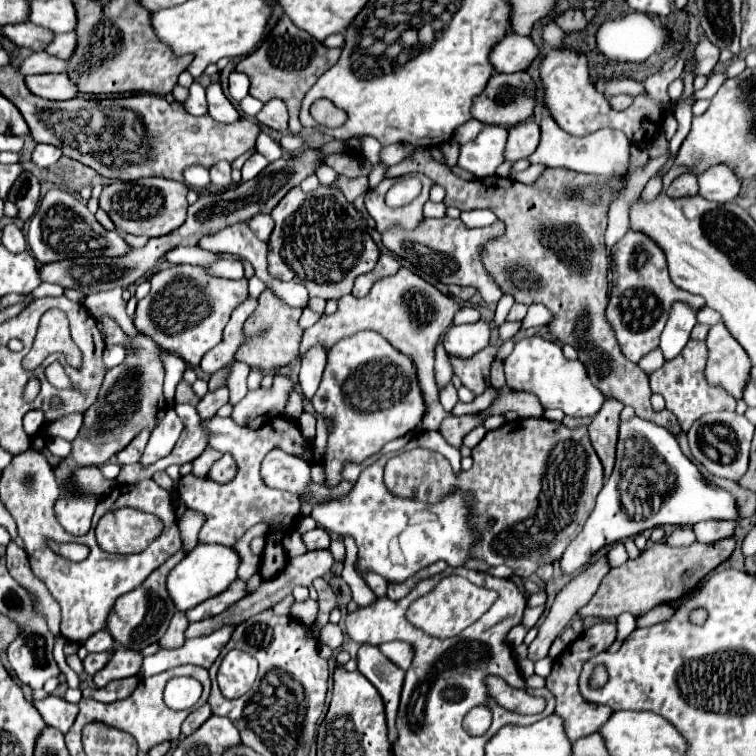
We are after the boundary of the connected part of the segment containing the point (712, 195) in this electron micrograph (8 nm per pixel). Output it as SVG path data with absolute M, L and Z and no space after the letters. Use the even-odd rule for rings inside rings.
M717 164L697 176L699 196L713 202L731 202L741 192L741 178L725 164Z

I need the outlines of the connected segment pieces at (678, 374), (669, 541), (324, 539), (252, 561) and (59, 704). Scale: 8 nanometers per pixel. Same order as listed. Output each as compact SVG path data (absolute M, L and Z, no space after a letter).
M689 340L689 344L683 348L683 352L679 356L665 362L659 370L655 370L649 376L651 390L665 398L667 410L677 416L677 422L683 432L687 432L691 428L693 420L701 418L707 412L719 412L719 410L733 412L735 410L735 398L731 394L727 394L721 386L707 382L707 378L705 378L707 354L709 354L709 350L707 350L705 342Z
M675 528L669 538L665 538L667 546L691 546L695 542L695 532L691 528Z
M315 528L307 534L303 534L303 540L307 544L307 550L321 550L321 548L329 548L331 538L323 528Z
M257 524L257 528L251 528L251 530L243 536L241 544L235 544L235 546L233 546L233 548L241 554L241 564L239 564L239 574L237 574L237 578L243 580L243 582L247 582L247 580L257 572L259 556L253 556L251 550L249 550L249 544L251 544L251 540L253 540L255 536L265 536L265 526L263 526L263 524Z
M47 696L45 700L37 700L35 708L41 714L41 718L45 720L45 724L61 730L63 734L69 732L69 728L75 722L75 716L79 712L77 704L69 704L57 696Z

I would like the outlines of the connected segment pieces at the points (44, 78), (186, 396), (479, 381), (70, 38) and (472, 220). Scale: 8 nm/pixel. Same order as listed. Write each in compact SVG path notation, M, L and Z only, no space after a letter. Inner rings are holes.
M35 74L25 76L29 90L45 100L69 100L79 94L77 84L65 74Z
M183 380L183 382L179 382L179 386L177 386L177 394L175 394L175 402L195 406L199 400L201 400L201 398L193 392L193 388L191 388L185 380Z
M497 342L495 346L489 346L471 358L461 358L455 354L449 354L453 372L461 380L463 386L473 390L475 394L483 394L489 388L489 370L491 370L491 362L493 362L499 346L501 344Z
M67 32L67 34L61 34L61 36L55 36L53 44L49 44L49 48L45 52L57 56L57 58L69 58L73 56L77 48L77 34L75 32Z
M469 210L469 212L461 212L461 220L467 224L467 228L475 228L475 226L495 224L497 216L491 210Z

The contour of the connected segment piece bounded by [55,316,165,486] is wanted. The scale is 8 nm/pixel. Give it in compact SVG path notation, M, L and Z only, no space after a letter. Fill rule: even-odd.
M109 316L99 318L97 326L101 328L101 334L105 336L107 344L119 344L119 346L131 344L133 350L127 352L123 364L107 370L99 398L93 404L93 408L85 412L83 428L75 438L75 442L71 444L73 446L71 456L65 458L55 468L59 486L65 484L65 480L69 480L69 472L73 472L73 468L79 468L81 464L93 464L93 466L105 464L115 454L119 454L141 430L145 428L153 430L159 424L159 414L165 410L165 396L163 396L165 368L161 360L161 348L147 336L135 336L135 338L127 336L119 328L119 324Z

